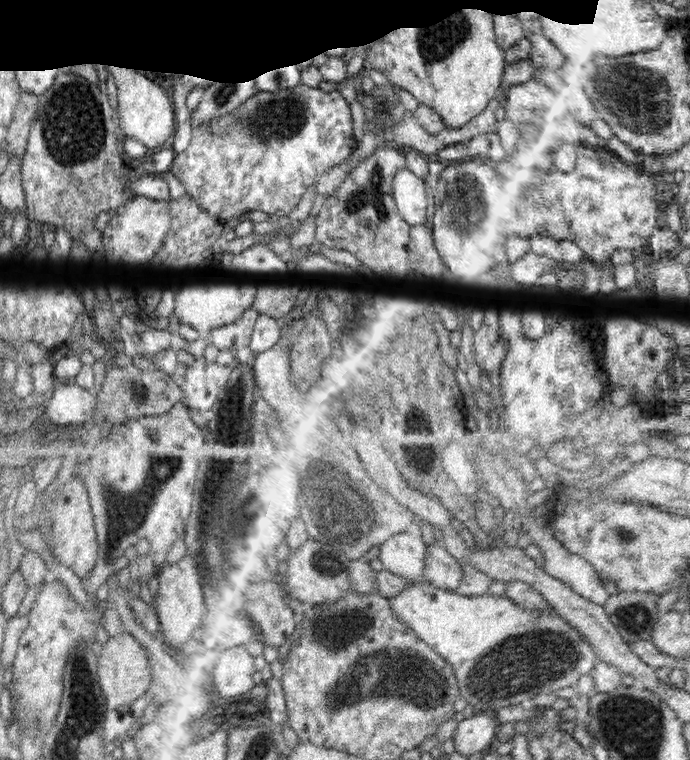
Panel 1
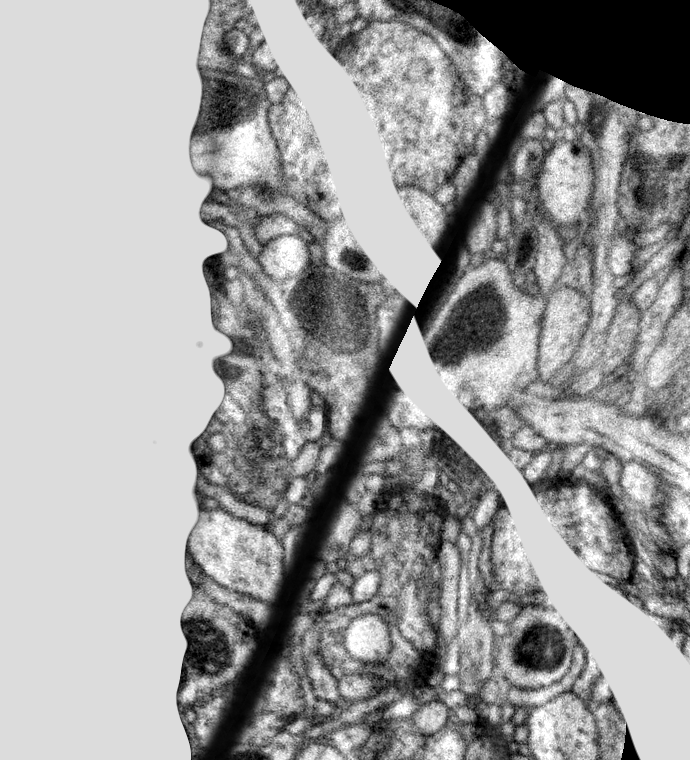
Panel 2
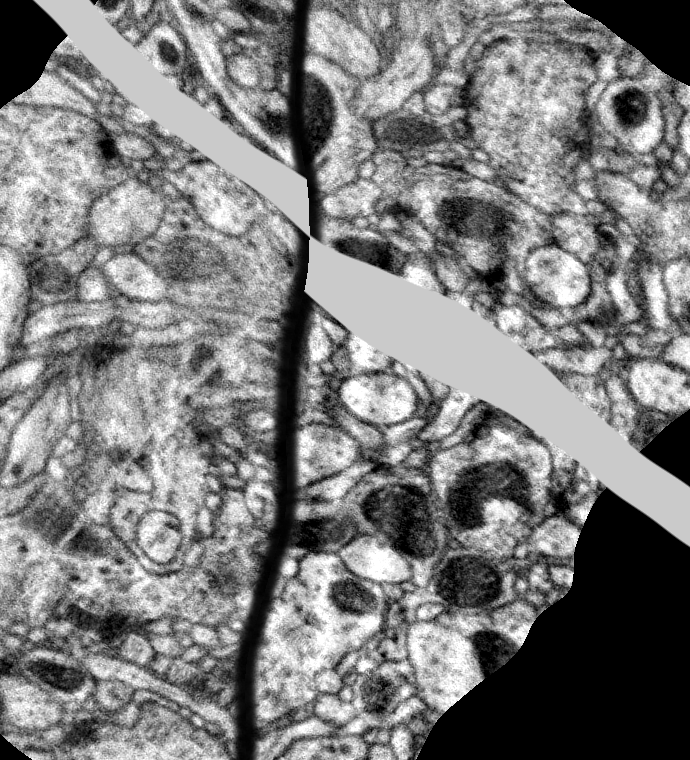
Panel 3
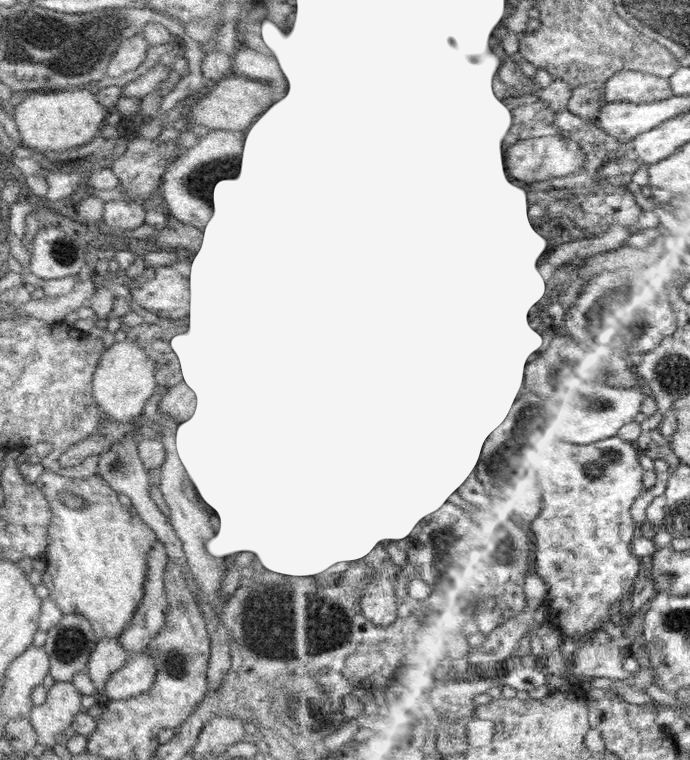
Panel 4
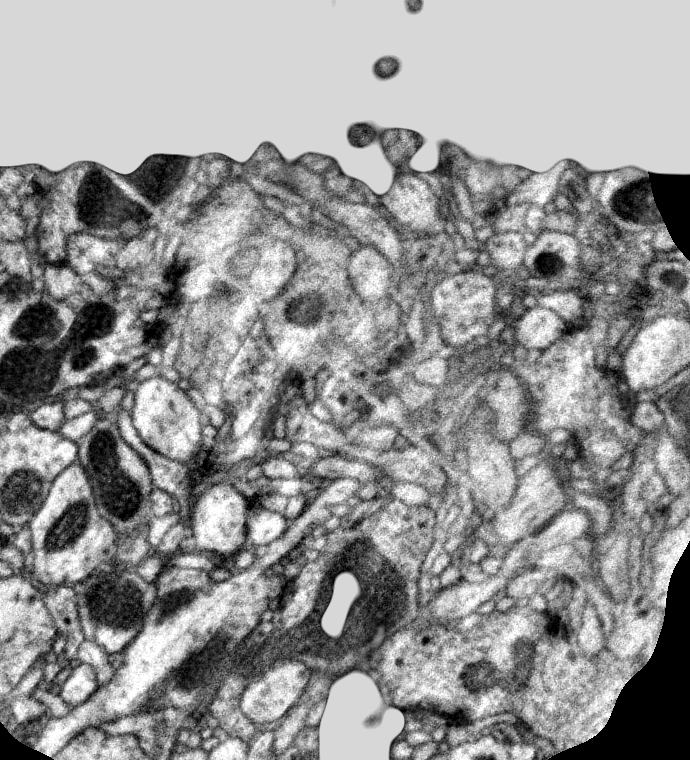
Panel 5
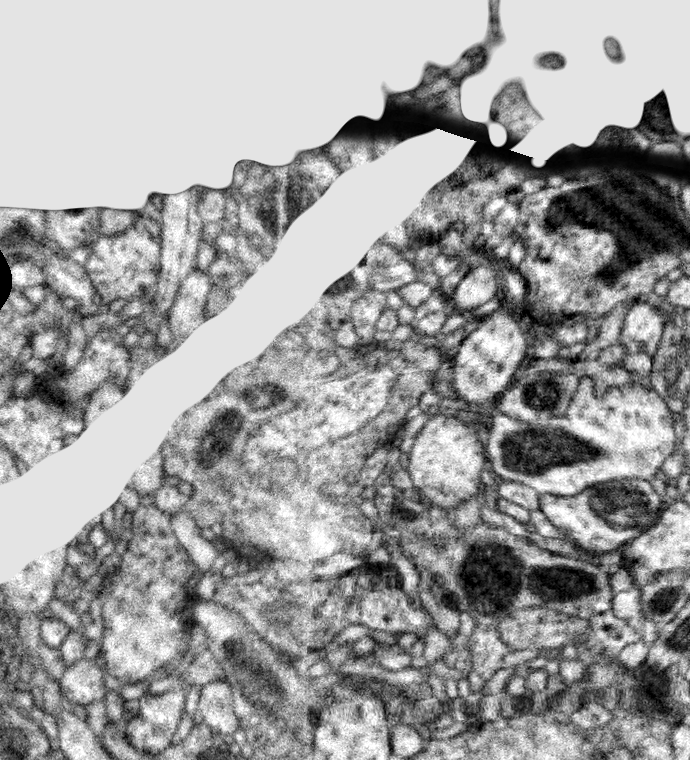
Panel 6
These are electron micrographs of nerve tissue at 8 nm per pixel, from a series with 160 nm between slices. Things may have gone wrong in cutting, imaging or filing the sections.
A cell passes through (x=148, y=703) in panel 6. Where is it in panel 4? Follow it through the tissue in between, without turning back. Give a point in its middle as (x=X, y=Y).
(x=126, y=731)

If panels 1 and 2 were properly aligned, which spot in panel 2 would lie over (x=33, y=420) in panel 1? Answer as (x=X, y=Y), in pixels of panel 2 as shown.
(x=576, y=441)

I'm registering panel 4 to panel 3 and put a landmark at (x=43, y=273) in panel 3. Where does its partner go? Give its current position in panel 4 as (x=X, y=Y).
(x=114, y=460)

